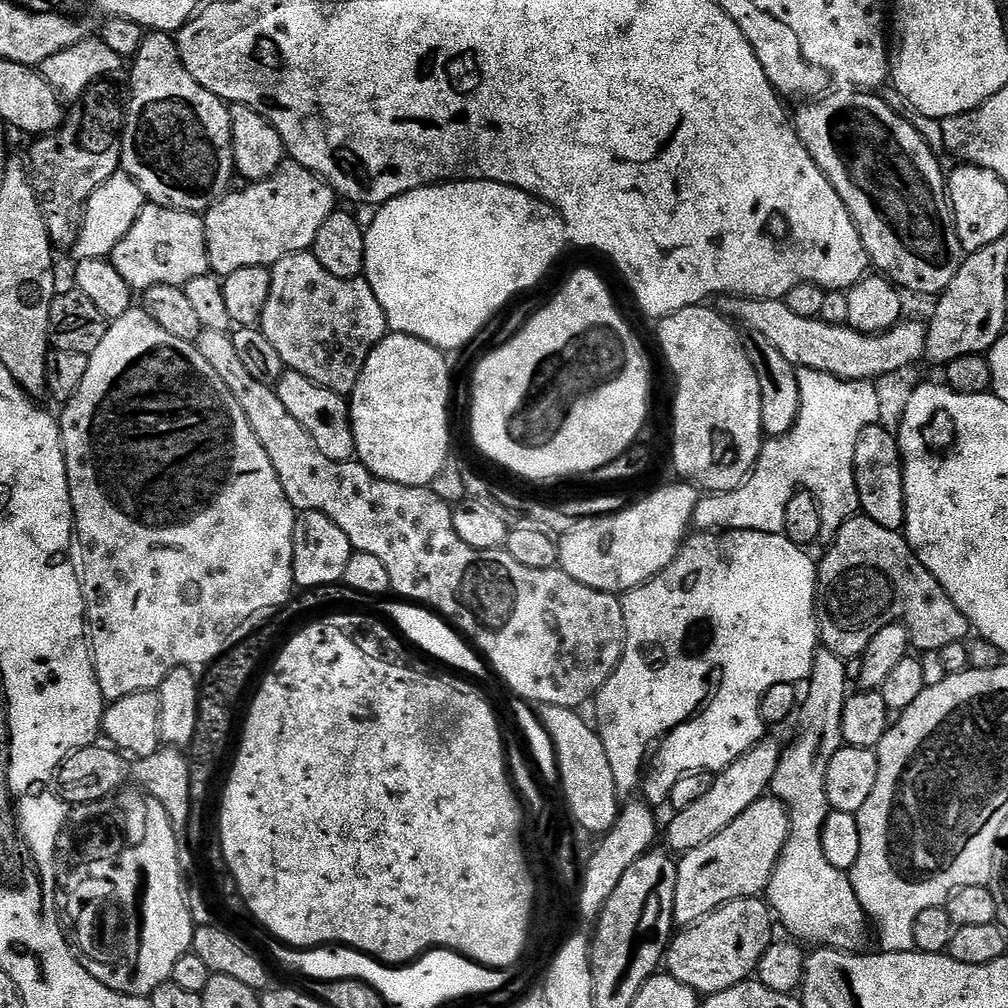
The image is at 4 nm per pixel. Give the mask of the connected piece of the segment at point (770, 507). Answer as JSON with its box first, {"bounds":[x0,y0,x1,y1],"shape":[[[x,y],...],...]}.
{"bounds":[692,368,881,533],"shape":[[[796,368],[800,391],[800,413],[796,424],[784,436],[763,441],[752,473],[729,492],[705,495],[692,515],[699,531],[783,533],[786,506],[799,488],[818,502],[822,522],[835,530],[860,512],[858,486],[854,478],[854,446],[858,434],[868,424],[881,423],[880,396],[871,380],[843,380]]]}

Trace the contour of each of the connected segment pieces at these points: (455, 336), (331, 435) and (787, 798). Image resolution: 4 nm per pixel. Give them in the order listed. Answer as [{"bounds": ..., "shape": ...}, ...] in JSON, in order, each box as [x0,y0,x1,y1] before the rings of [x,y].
[{"bounds":[363,180,566,350],"shape":[[[449,180],[443,184],[431,184],[425,188],[410,190],[393,200],[387,200],[386,203],[379,205],[375,212],[376,217],[373,218],[372,225],[367,225],[364,233],[366,254],[363,275],[374,290],[374,298],[378,298],[378,306],[382,306],[388,319],[388,327],[392,332],[401,332],[424,340],[441,350],[460,348],[463,344],[471,345],[482,330],[482,326],[486,326],[486,322],[490,322],[492,315],[500,309],[500,304],[504,304],[504,296],[512,296],[516,288],[524,288],[524,284],[532,284],[532,280],[536,280],[536,276],[540,276],[540,272],[548,268],[548,260],[561,259],[560,251],[563,250],[564,244],[566,245],[564,219],[551,204],[514,186],[489,180]]]},{"bounds":[274,371,356,462],"shape":[[[285,371],[274,387],[282,406],[286,406],[286,410],[300,423],[302,430],[306,430],[306,434],[310,434],[314,446],[322,454],[326,454],[326,458],[345,462],[353,459],[356,443],[352,434],[350,404],[345,397],[310,382],[310,378],[306,378],[302,374],[290,371]]]},{"bounds":[766,650,870,954],"shape":[[[827,650],[817,651],[812,663],[812,675],[806,681],[808,693],[805,696],[803,693],[802,707],[798,712],[798,720],[800,716],[800,724],[804,729],[789,748],[787,745],[783,749],[778,770],[770,785],[771,795],[784,803],[788,810],[788,837],[776,863],[776,869],[772,872],[772,880],[766,889],[766,900],[771,911],[778,917],[779,923],[781,920],[785,930],[797,936],[793,936],[797,941],[813,940],[813,945],[816,946],[860,954],[867,949],[864,947],[868,944],[870,921],[854,894],[851,879],[834,866],[830,866],[830,862],[826,862],[821,844],[822,826],[830,811],[826,798],[826,770],[830,770],[830,758],[834,758],[834,754],[838,754],[838,750],[845,747],[842,710],[845,700],[850,695],[850,687],[848,688],[848,668],[844,664],[847,663],[843,656],[836,656]]]}]

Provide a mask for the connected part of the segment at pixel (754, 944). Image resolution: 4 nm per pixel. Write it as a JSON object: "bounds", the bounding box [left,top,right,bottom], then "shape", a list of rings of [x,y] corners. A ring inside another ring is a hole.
{"bounds":[663,898,774,994],"shape":[[[760,898],[731,900],[695,924],[681,927],[673,935],[663,963],[667,975],[692,988],[697,994],[721,992],[741,984],[755,973],[762,954],[774,943],[774,916],[769,905]]]}

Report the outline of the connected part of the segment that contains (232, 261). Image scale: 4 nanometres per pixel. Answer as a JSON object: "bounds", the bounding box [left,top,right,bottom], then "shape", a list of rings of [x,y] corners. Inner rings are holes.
{"bounds":[203,158,338,278],"shape":[[[291,158],[285,159],[284,163],[278,166],[278,170],[270,174],[270,178],[249,183],[244,187],[248,188],[242,189],[241,192],[229,191],[227,196],[223,196],[218,203],[203,213],[208,239],[208,262],[211,271],[221,278],[246,266],[268,268],[290,254],[309,251],[318,238],[318,230],[322,230],[322,222],[326,222],[326,218],[330,218],[338,208],[336,191],[315,172],[302,167],[297,160]]]}

